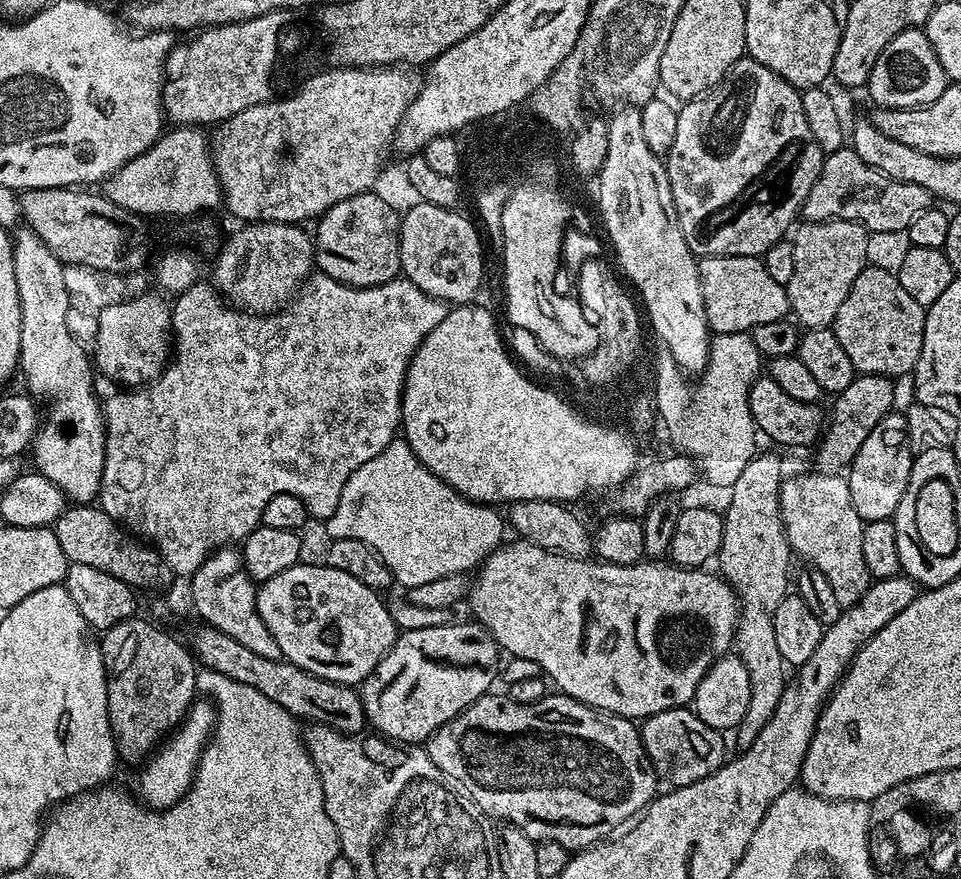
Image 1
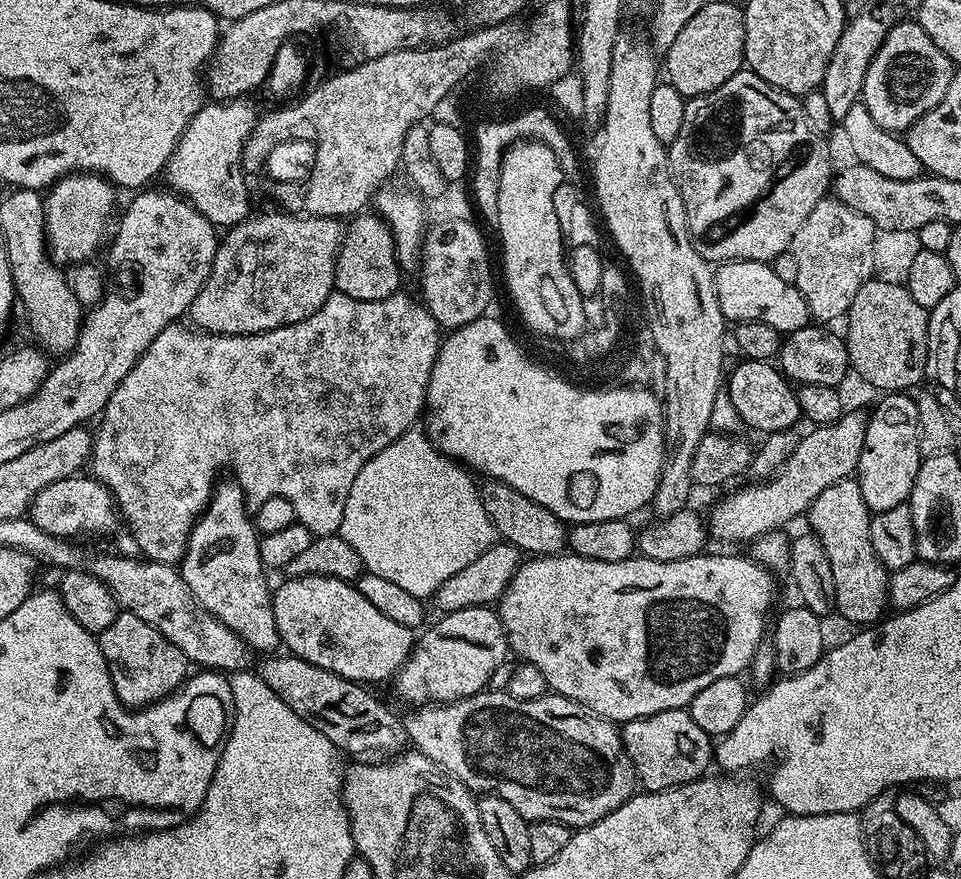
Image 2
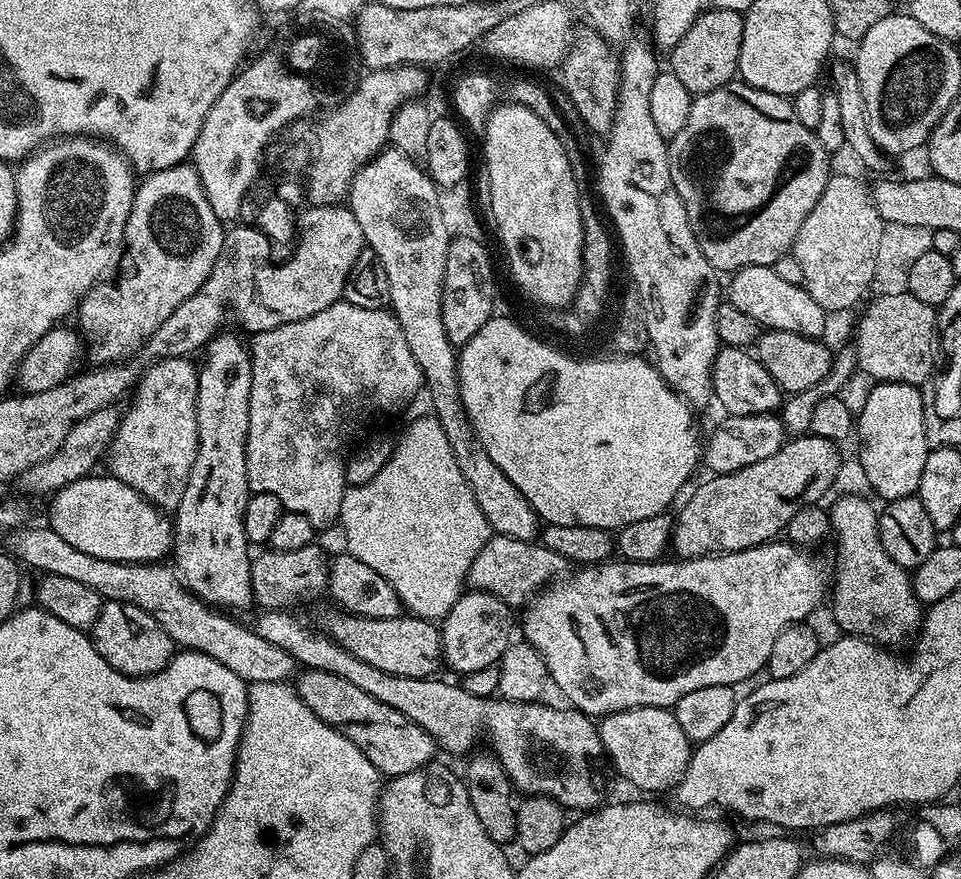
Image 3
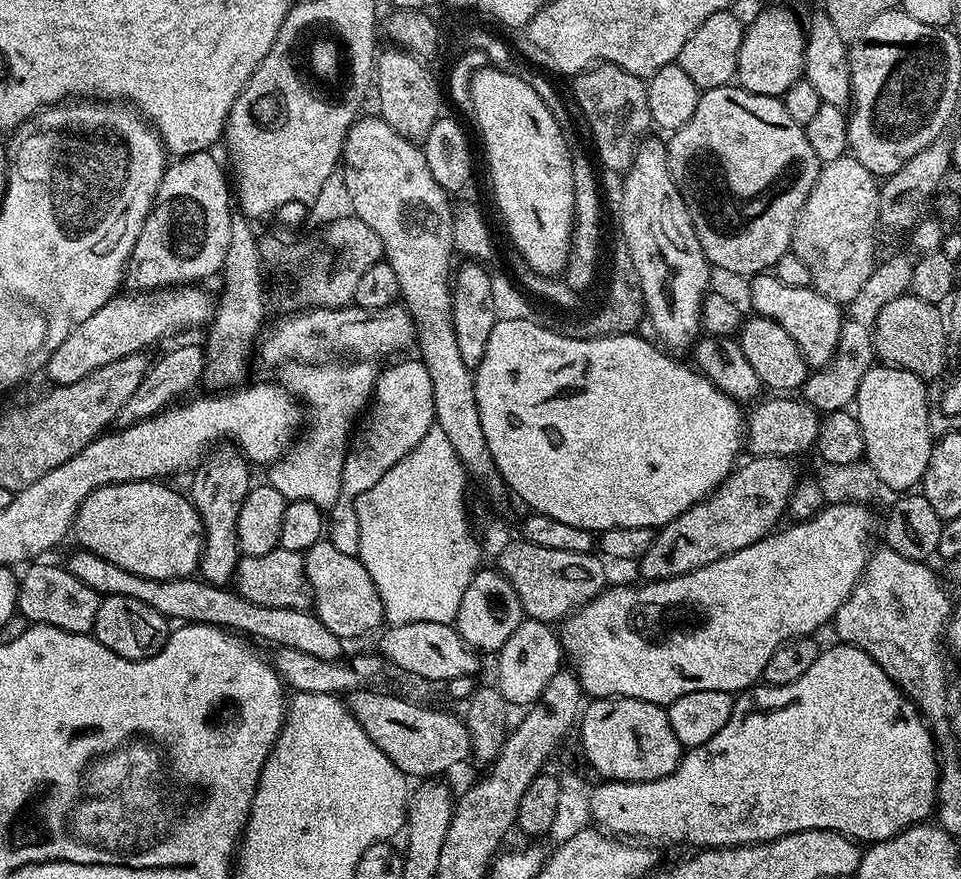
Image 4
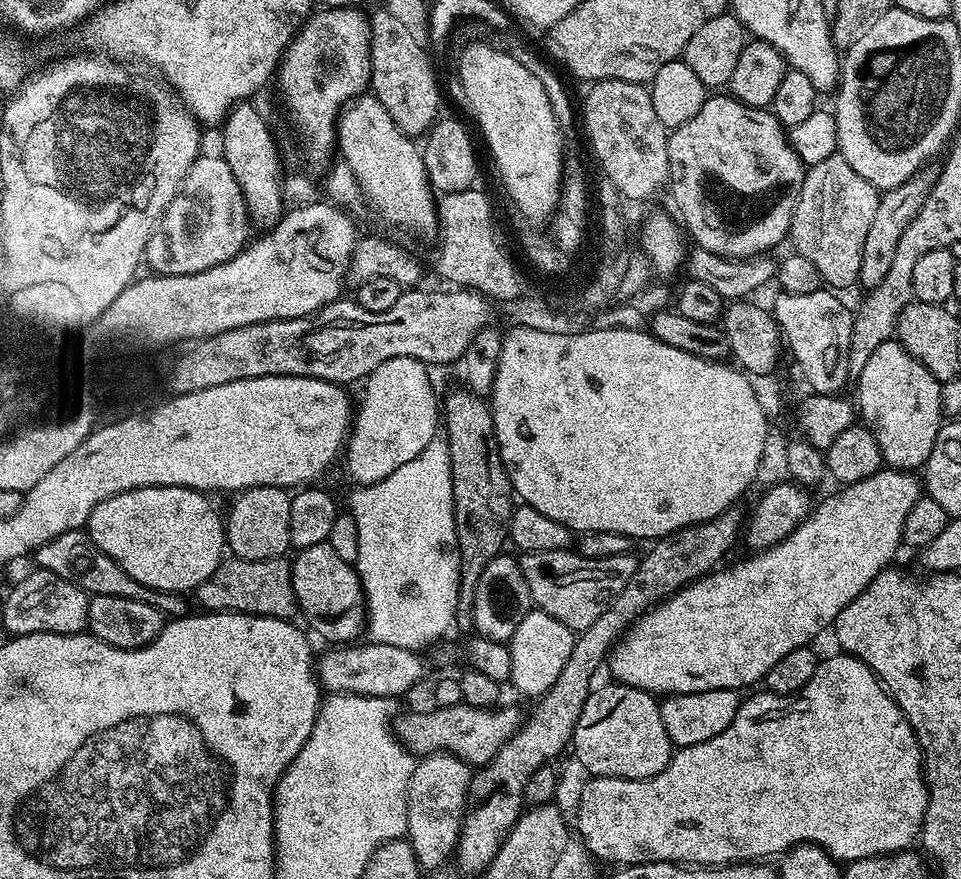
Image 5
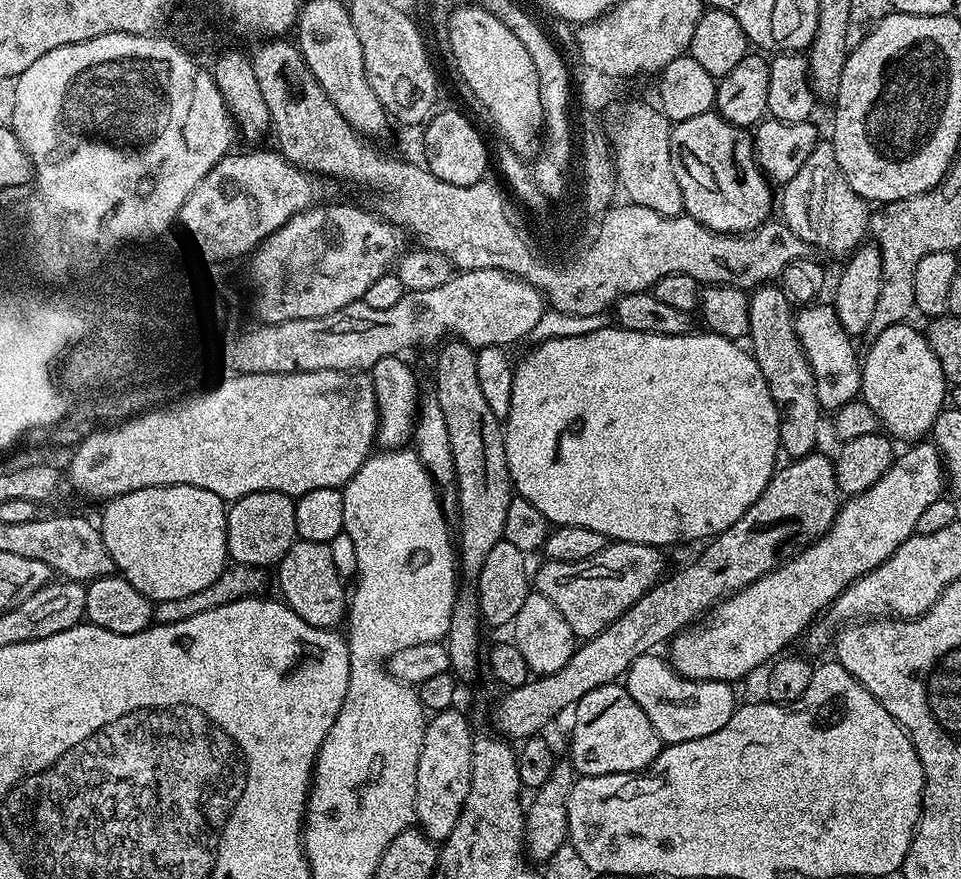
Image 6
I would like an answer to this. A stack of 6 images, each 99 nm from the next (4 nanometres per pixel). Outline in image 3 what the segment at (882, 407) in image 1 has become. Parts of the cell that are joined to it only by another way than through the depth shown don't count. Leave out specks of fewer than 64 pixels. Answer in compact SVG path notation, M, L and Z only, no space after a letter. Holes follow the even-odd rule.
M805 434L789 439L778 450L778 454L770 454L770 458L765 458L763 462L754 462L754 466L734 470L734 474L708 478L712 480L698 485L692 497L685 502L684 509L675 513L671 551L680 558L718 556L722 552L737 552L775 541L779 537L776 535L779 532L781 535L787 529L790 518L794 518L798 510L811 504L820 504L823 496L831 490L840 472L840 452L836 448L839 448L837 441Z

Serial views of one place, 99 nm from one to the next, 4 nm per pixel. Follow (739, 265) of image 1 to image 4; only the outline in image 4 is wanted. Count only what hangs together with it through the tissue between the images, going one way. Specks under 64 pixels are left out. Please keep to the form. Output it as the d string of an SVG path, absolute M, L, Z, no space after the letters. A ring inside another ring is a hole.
M757 274L751 277L749 284L752 284L748 288L748 296L752 299L751 311L778 322L778 326L782 326L782 330L786 330L786 334L798 342L809 369L827 368L842 334L844 312L841 305L835 304L813 287L786 286L786 282L778 282L774 274Z

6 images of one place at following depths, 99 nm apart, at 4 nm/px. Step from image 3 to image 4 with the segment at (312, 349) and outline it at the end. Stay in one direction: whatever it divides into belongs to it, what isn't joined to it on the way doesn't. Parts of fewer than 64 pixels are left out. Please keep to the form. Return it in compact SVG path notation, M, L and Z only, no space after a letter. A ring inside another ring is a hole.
M353 359L351 362L279 365L278 383L308 407L308 429L292 444L280 459L267 469L266 482L278 490L284 499L314 502L314 506L329 510L338 502L342 486L342 466L354 425L368 408L376 385L378 368L375 363Z

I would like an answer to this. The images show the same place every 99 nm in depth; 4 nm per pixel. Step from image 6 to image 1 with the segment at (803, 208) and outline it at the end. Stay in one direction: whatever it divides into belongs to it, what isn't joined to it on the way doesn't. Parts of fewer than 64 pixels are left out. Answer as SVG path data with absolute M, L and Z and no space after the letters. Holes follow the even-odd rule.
M813 220L801 225L800 229L799 227L795 229L796 236L794 232L791 237L794 250L794 275L786 285L788 307L791 315L805 329L831 328L838 310L842 307L842 302L846 302L846 294L850 294L850 286L854 286L854 278L858 278L858 274L862 274L862 270L868 264L866 244L869 231L849 220Z

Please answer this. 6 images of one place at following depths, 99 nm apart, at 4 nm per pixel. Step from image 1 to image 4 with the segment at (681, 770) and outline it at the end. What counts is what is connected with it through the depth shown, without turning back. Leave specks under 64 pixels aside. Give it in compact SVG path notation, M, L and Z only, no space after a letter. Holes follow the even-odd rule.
M625 696L593 699L583 709L579 732L589 766L608 782L627 780L633 784L666 778L682 759L682 746L670 726L667 711L654 702Z

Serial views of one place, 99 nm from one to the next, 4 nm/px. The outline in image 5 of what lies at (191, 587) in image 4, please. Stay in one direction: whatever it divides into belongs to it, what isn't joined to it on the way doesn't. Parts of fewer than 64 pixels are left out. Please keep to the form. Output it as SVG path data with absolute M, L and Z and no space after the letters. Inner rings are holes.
M79 528L70 530L66 534L58 534L58 538L54 538L37 548L34 553L34 560L40 563L37 565L43 571L58 574L58 578L66 578L66 582L74 582L74 586L78 586L88 593L89 597L118 596L120 598L134 598L154 606L168 618L189 615L190 608L184 601L187 599L181 593L159 592L153 588L142 586L142 582L130 578L130 574L126 574L126 570L122 570L122 566L118 566L118 562L114 558L110 558L110 554L103 552L87 531Z

